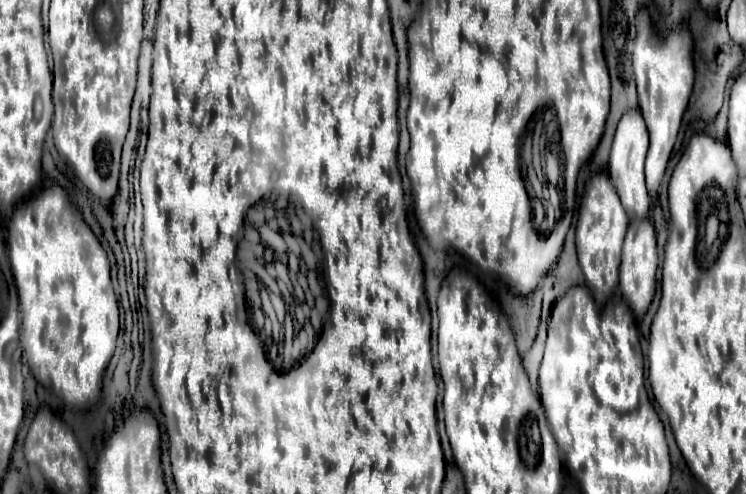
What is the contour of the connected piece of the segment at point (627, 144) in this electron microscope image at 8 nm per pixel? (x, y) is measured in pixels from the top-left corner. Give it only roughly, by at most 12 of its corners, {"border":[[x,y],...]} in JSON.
{"border":[[628,110],[608,176],[630,218],[650,216],[644,184],[648,130]]}

